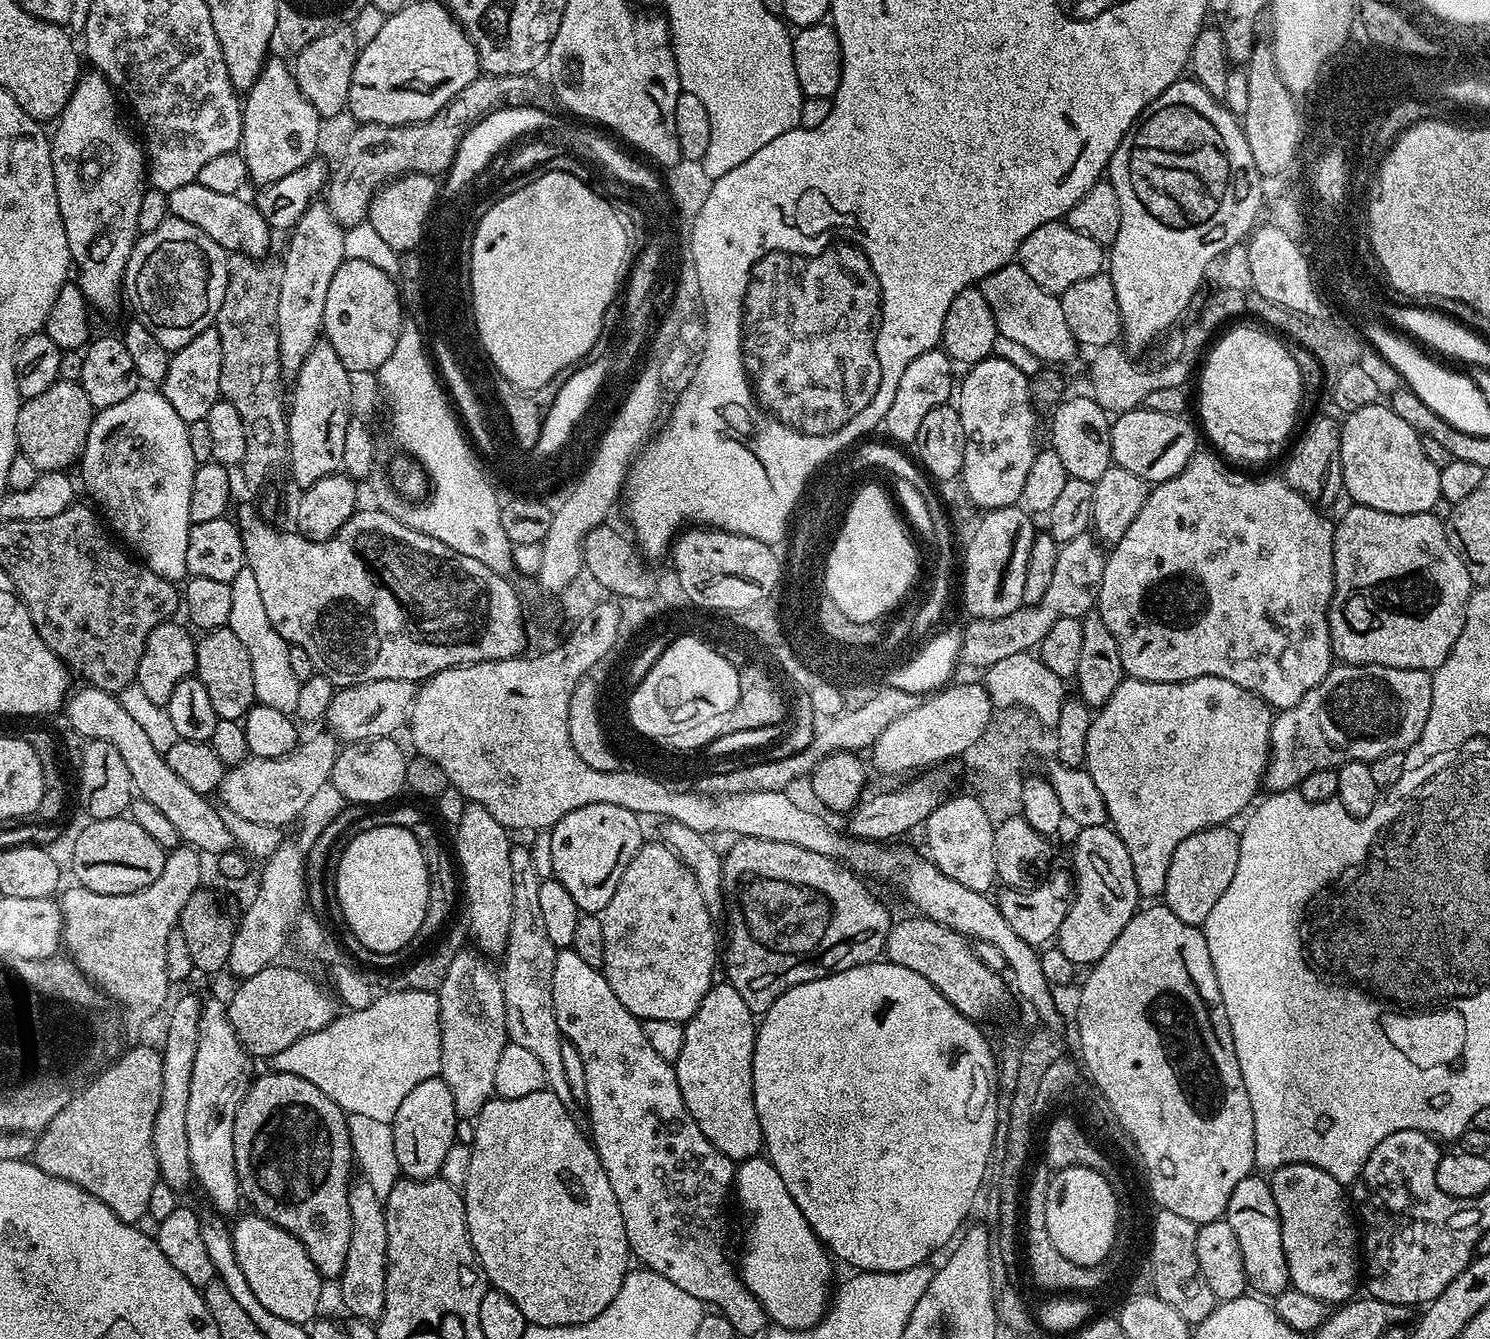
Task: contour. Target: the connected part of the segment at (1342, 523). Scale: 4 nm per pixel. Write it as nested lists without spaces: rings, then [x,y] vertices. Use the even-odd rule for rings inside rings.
[[[1353,503],[1337,519],[1334,524],[1334,574],[1332,575],[1332,597],[1328,603],[1328,629],[1332,654],[1337,661],[1346,664],[1377,664],[1390,666],[1398,670],[1422,670],[1432,672],[1454,650],[1454,642],[1458,642],[1458,634],[1462,634],[1462,626],[1466,622],[1466,606],[1474,591],[1474,585],[1462,558],[1450,546],[1448,529],[1445,521],[1432,512],[1418,514],[1390,514],[1382,510],[1374,510],[1370,506]]]

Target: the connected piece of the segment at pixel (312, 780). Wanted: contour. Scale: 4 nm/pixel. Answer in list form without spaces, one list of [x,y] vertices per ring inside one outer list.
[[[331,734],[316,736],[297,745],[293,752],[278,758],[249,755],[247,759],[229,767],[218,787],[219,803],[248,822],[268,824],[280,828],[292,819],[303,817],[307,802],[318,788],[329,783],[338,751],[337,737]]]

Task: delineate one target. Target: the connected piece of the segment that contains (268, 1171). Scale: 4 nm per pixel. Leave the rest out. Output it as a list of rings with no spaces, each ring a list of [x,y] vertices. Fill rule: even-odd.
[[[265,1072],[265,1076],[257,1075],[253,1079],[246,1098],[238,1106],[240,1118],[264,1116],[264,1125],[257,1130],[248,1148],[248,1156],[244,1156],[244,1124],[238,1122],[234,1126],[234,1158],[243,1199],[247,1203],[249,1200],[259,1215],[298,1238],[321,1277],[339,1278],[346,1266],[352,1229],[348,1189],[353,1179],[354,1159],[348,1117],[343,1108],[314,1086],[314,1082],[306,1082],[306,1078],[292,1072]]]

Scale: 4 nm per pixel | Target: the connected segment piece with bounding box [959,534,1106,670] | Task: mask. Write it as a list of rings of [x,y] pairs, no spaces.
[[[1085,534],[1070,542],[1059,545],[1054,574],[1046,594],[1036,605],[1015,608],[1010,614],[993,620],[969,619],[963,625],[961,642],[961,661],[972,670],[986,670],[994,666],[994,662],[1002,662],[1002,658],[1010,658],[1010,654],[1027,652],[1035,649],[1046,638],[1046,630],[1058,622],[1058,618],[1083,618],[1097,607],[1100,595],[1100,583],[1104,573],[1106,559],[1105,549],[1095,535]]]

